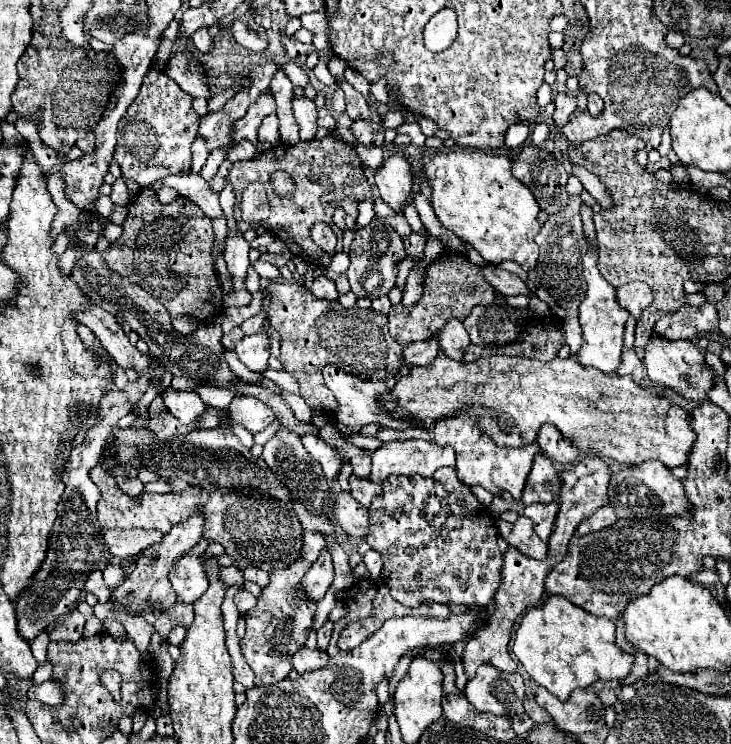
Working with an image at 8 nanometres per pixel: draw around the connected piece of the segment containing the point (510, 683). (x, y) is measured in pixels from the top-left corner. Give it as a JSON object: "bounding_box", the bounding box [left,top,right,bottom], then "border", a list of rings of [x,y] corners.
{"bounding_box":[465,663,523,715],"border":[[[483,663],[479,665],[475,677],[467,681],[465,697],[477,711],[495,715],[523,713],[523,677],[521,673],[497,671],[497,667]]]}

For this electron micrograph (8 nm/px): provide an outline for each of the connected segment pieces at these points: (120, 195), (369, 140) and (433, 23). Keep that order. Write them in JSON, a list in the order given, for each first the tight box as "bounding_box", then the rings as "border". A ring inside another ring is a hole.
[{"bounding_box":[111,179,129,205],"border":[[[117,179],[113,183],[111,199],[113,199],[115,205],[127,205],[129,203],[129,191],[127,191],[127,185],[125,185],[125,179]]]},{"bounding_box":[351,121,373,145],"border":[[[353,121],[351,125],[351,133],[355,135],[355,139],[361,143],[361,145],[373,145],[373,129],[371,129],[371,123],[369,121]]]},{"bounding_box":[423,7,457,51],"border":[[[445,7],[434,15],[425,25],[423,31],[424,45],[429,51],[443,51],[447,49],[457,37],[457,23],[453,25],[453,9]],[[441,19],[441,25],[437,23]]]}]

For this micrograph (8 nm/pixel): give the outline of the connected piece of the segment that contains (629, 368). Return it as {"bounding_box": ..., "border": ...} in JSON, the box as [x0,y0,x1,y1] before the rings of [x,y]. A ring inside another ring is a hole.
{"bounding_box":[617,349,641,383],"border":[[[625,349],[623,351],[623,357],[621,357],[621,365],[619,365],[619,371],[617,371],[619,377],[625,377],[625,375],[631,375],[637,383],[641,383],[641,359],[637,355],[635,349]]]}

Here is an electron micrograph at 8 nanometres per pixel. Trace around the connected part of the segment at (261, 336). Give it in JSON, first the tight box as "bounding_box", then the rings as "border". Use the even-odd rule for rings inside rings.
{"bounding_box":[235,329,271,373],"border":[[[261,329],[255,335],[243,337],[241,341],[235,343],[235,353],[237,353],[239,361],[249,371],[257,371],[257,373],[263,373],[267,369],[269,349],[271,349],[271,337],[265,329]]]}

